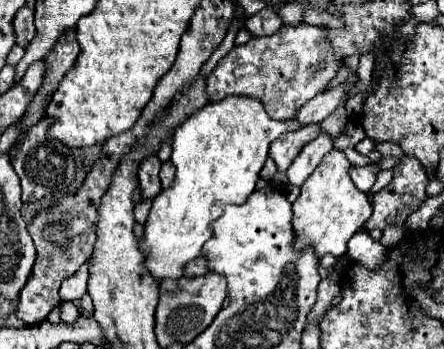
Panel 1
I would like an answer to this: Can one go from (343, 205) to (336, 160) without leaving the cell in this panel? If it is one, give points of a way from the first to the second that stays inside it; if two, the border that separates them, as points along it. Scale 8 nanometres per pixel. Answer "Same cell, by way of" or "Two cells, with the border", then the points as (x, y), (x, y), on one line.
Same cell, by way of (336, 193), (336, 174)

